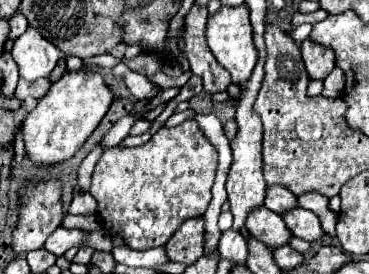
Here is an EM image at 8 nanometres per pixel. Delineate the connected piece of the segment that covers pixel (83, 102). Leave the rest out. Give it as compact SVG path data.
M85 66L81 70L67 70L57 82L51 84L49 92L37 102L37 106L25 116L21 124L27 156L37 164L69 160L99 126L111 102L113 92L99 72Z

